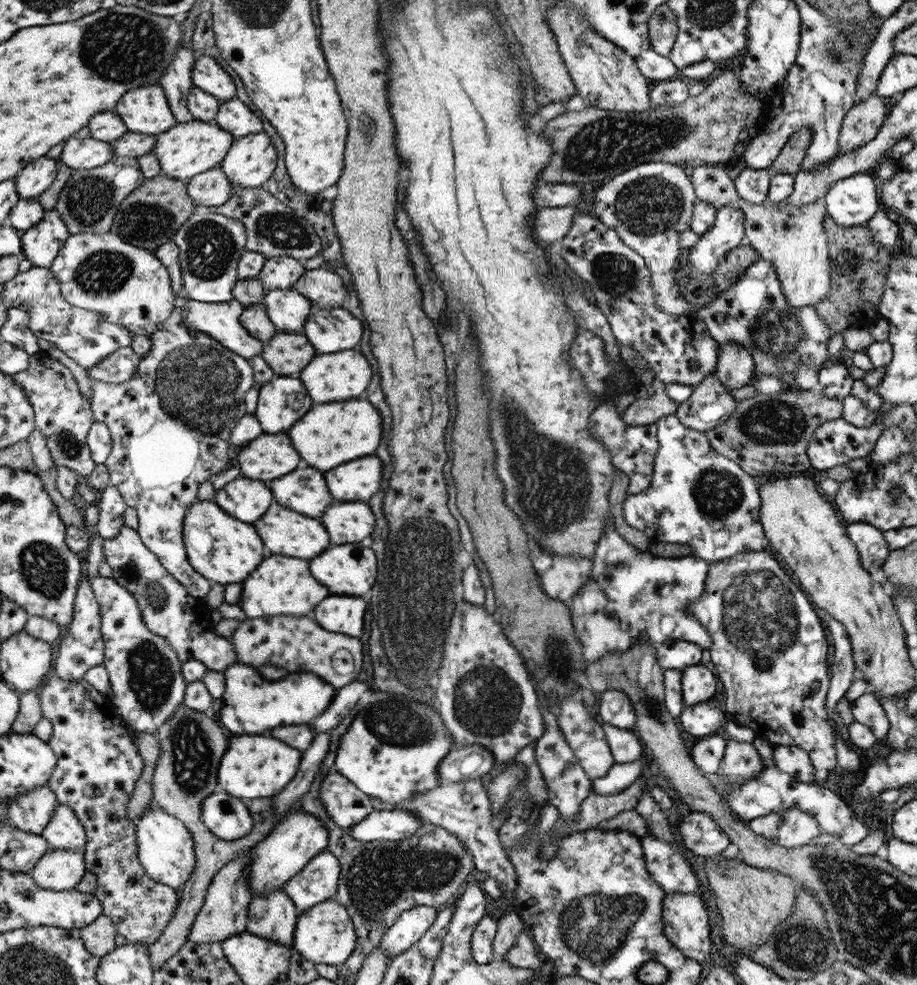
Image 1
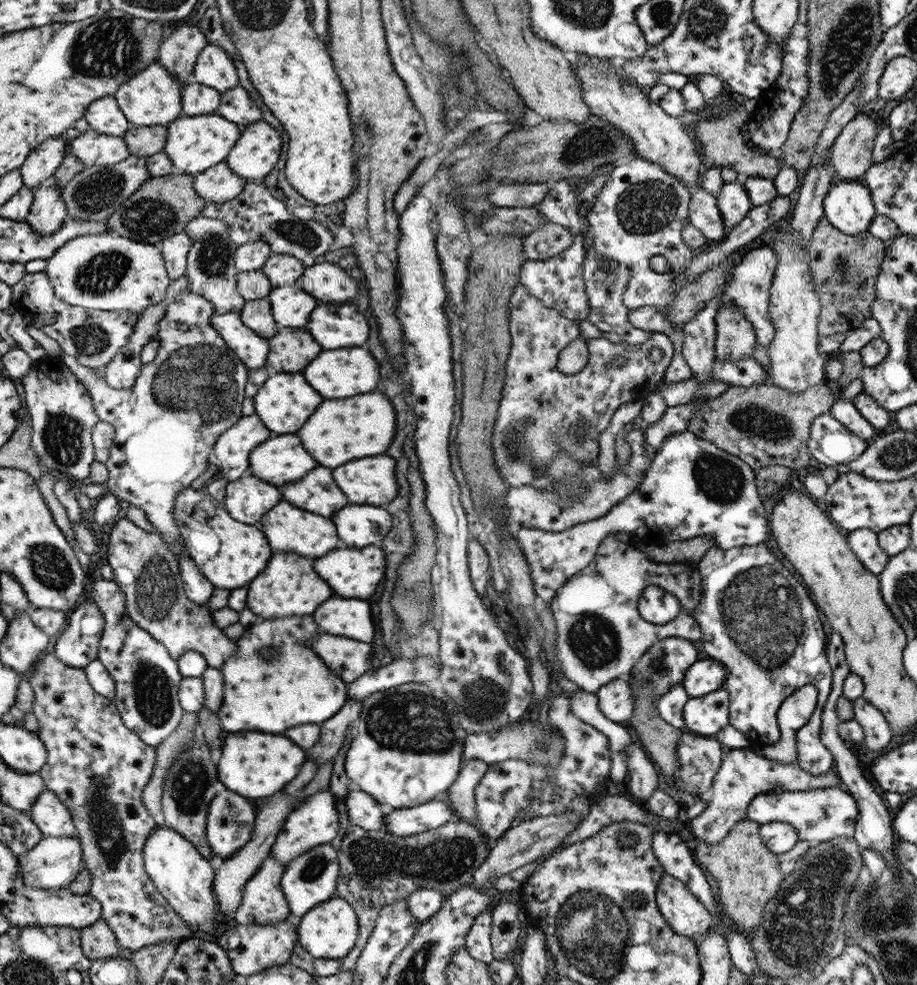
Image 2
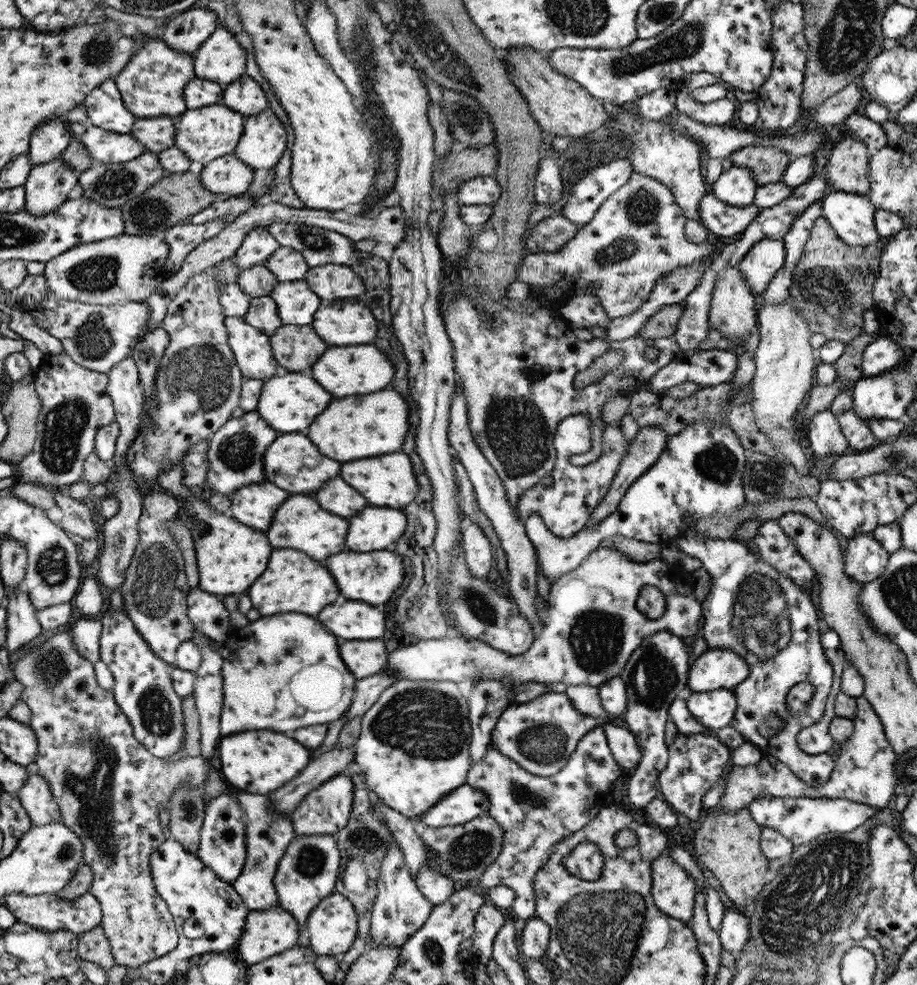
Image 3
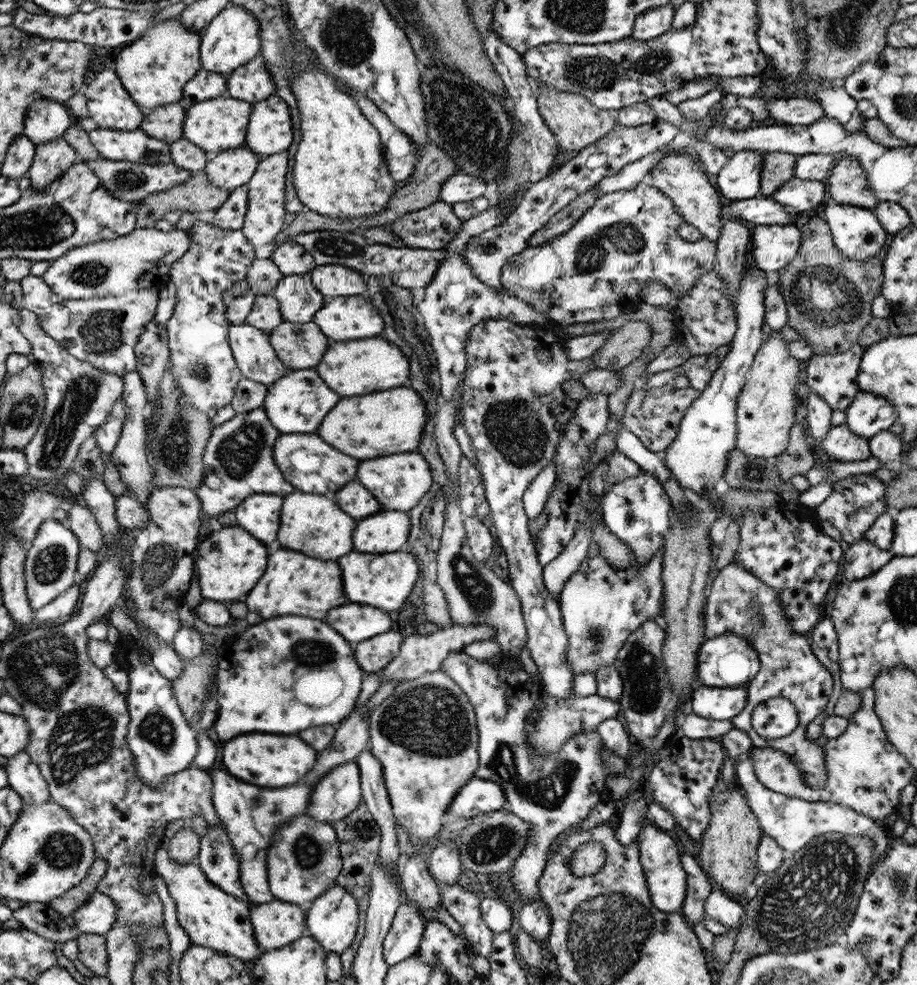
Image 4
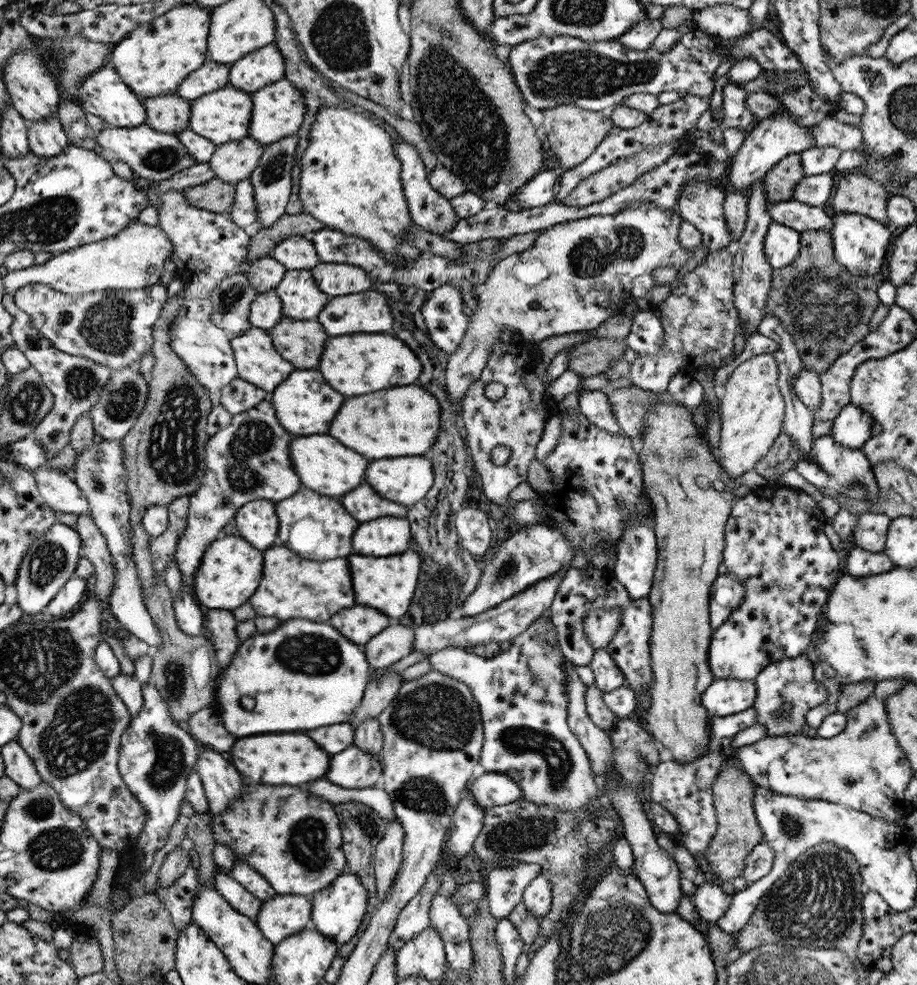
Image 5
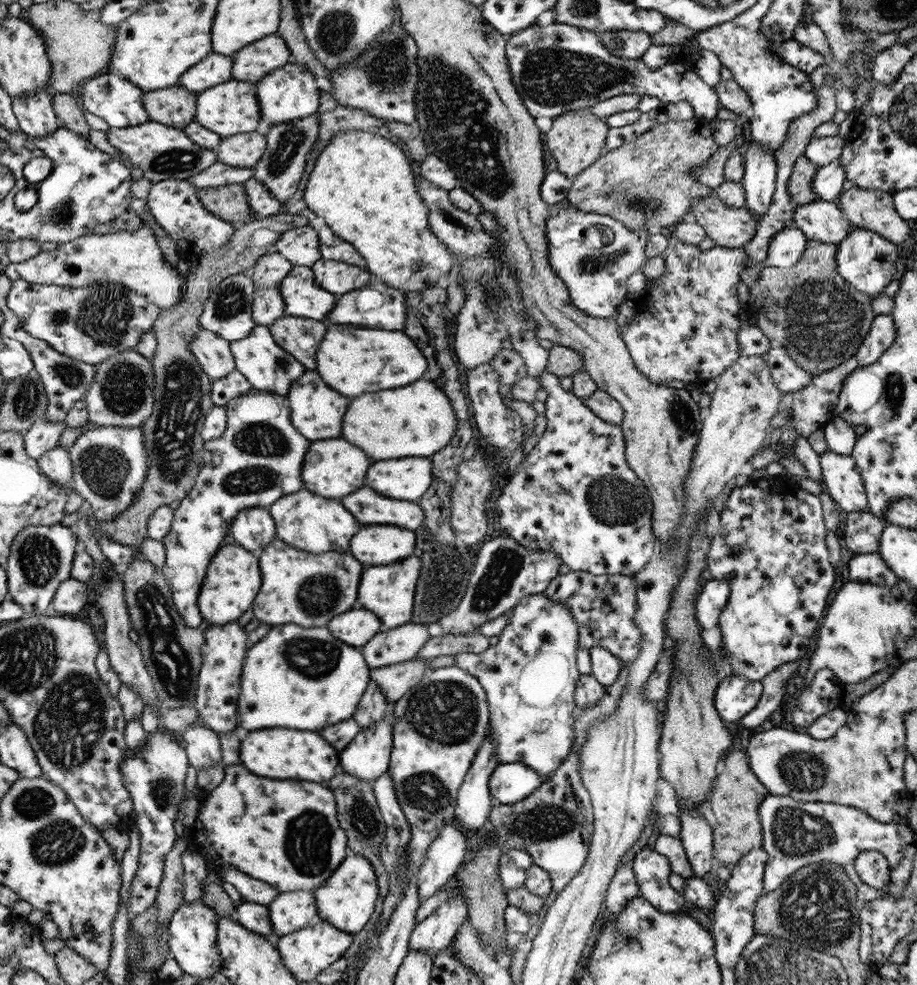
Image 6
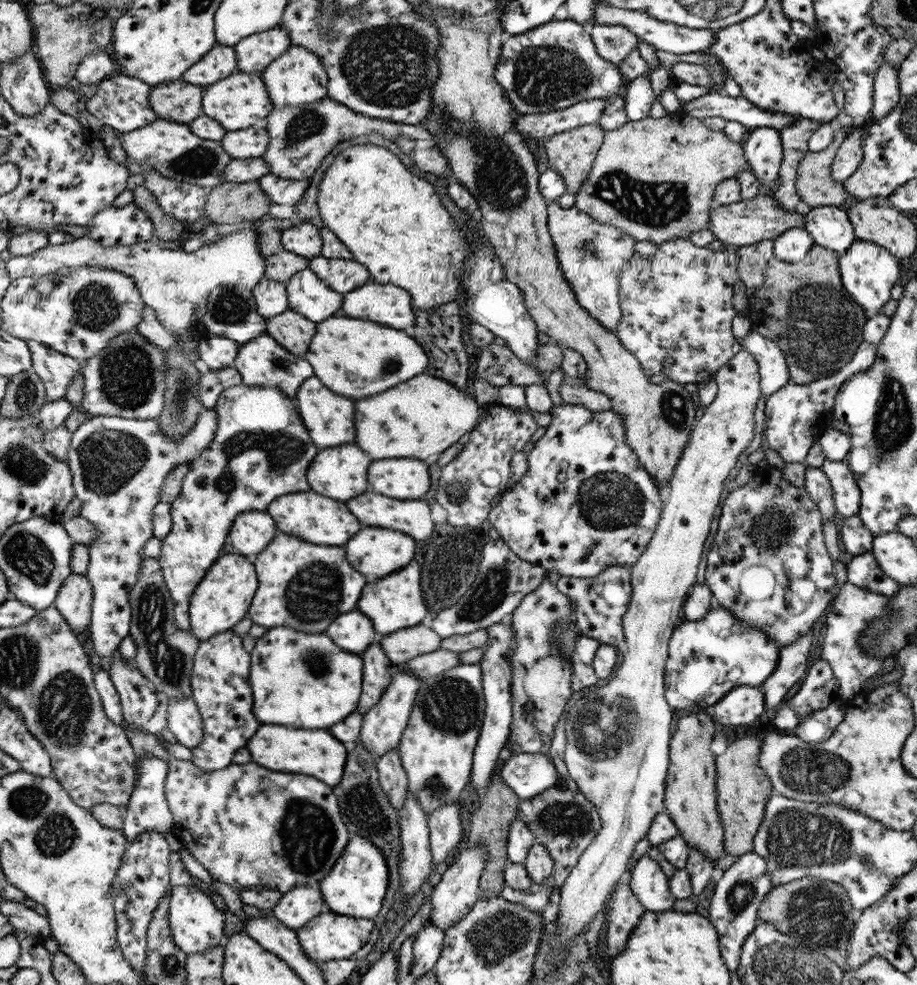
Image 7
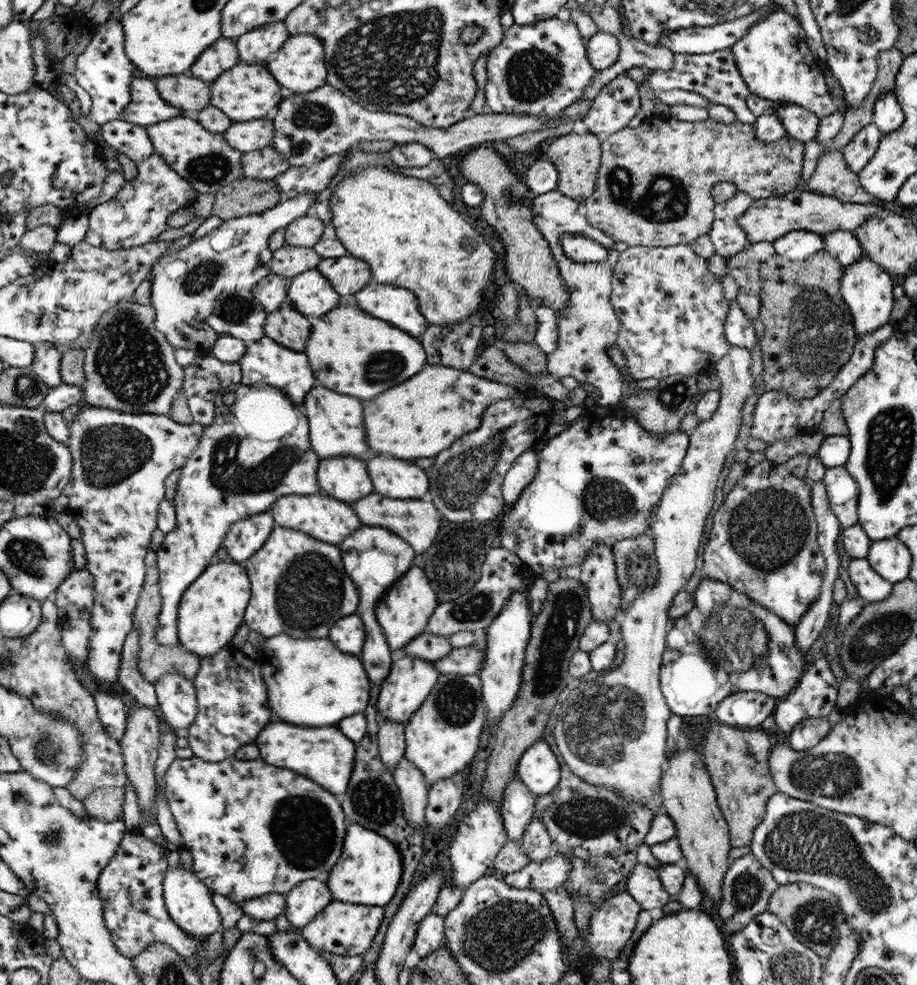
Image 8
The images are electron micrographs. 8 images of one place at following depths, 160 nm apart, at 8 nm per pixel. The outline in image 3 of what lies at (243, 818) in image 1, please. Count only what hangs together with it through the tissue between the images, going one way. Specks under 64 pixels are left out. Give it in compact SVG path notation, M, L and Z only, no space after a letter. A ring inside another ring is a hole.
M229 789L224 791L223 794L212 798L205 809L204 825L201 830L201 847L196 853L198 859L209 870L212 870L218 878L230 884L240 876L246 861L246 822L242 820L242 817L244 817L244 811L242 811L240 803L232 796Z

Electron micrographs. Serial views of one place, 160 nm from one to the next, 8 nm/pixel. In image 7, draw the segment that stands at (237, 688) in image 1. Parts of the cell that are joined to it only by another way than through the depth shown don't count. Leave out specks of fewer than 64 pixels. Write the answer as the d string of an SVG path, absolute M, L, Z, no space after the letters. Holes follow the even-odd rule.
M287 626L274 627L257 638L250 654L254 654L254 694L258 694L258 718L262 718L262 724L318 730L330 728L356 712L364 691L364 658L339 647L327 632L310 634Z

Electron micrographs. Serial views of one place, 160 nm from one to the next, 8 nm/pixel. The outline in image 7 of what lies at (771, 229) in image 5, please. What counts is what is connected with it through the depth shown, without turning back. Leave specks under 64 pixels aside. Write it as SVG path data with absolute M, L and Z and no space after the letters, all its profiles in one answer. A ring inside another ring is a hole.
M800 227L790 228L773 241L773 256L782 262L797 263L814 245L813 238L806 230Z

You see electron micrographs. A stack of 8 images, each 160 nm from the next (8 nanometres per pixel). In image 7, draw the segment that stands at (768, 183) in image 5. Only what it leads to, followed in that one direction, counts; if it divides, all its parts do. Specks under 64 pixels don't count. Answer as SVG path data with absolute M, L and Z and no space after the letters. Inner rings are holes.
M833 123L834 142L820 152L808 151L797 168L796 192L802 205L808 209L821 206L839 206L850 202L853 197L844 190L843 182L831 177L831 164L838 147L846 138L846 130L838 123Z

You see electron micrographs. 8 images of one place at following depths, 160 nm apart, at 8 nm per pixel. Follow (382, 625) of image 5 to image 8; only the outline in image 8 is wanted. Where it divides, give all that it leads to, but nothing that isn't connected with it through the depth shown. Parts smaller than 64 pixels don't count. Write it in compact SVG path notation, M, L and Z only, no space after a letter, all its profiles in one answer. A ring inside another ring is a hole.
M352 614L350 618L340 618L330 629L328 638L337 645L338 650L360 656L367 639L362 617Z

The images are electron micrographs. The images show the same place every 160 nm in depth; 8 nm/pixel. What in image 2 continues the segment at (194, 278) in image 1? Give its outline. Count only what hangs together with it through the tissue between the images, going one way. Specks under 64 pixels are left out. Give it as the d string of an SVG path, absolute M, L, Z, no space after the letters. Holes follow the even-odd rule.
M198 216L185 226L183 232L192 239L185 270L190 291L194 295L204 296L213 303L218 314L224 314L225 312L240 314L246 300L240 296L237 289L239 270L235 265L235 252L239 245L231 237L227 222L216 217Z

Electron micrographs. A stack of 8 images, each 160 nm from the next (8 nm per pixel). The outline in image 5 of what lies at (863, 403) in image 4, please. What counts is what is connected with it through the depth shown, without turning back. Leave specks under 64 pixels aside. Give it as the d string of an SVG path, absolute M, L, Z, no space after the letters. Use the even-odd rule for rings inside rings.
M848 404L834 419L829 435L842 446L861 448L872 436L874 420L854 404Z

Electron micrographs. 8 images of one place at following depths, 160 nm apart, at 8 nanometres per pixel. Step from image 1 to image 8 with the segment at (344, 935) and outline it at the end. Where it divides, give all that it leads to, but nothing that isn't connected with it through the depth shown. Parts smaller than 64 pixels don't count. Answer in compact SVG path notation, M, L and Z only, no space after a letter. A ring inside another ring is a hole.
M350 824L345 835L344 853L329 874L327 884L333 892L333 900L360 904L362 906L385 907L397 895L398 886L404 877L404 860L393 840L378 832Z

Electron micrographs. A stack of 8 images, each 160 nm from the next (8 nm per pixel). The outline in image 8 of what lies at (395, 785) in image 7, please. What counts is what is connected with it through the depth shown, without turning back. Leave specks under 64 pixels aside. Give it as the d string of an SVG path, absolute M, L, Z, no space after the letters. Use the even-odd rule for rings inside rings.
M382 718L379 723L378 740L380 742L381 761L391 771L405 757L405 723L392 722Z

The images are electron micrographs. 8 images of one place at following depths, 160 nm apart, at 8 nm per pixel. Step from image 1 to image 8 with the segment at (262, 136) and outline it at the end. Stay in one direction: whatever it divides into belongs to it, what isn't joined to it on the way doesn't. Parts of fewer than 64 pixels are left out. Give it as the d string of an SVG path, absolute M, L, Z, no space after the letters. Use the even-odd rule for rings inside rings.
M294 34L285 45L266 63L285 93L309 93L328 82L328 66L325 47L316 34Z

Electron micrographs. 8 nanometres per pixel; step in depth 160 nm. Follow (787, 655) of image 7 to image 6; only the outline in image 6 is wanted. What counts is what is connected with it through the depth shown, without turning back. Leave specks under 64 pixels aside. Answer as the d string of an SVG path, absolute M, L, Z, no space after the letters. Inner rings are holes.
M800 660L786 662L761 680L763 684L761 697L756 706L737 722L738 726L754 728L762 724L764 720L772 718L772 712L780 706L782 696L786 694L788 682L792 680L794 672L798 670L799 662Z

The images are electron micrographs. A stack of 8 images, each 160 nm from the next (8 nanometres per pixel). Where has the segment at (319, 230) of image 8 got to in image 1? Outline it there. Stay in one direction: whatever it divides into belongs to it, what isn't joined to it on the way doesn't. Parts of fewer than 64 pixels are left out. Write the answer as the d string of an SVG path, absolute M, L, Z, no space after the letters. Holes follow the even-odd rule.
M289 256L272 257L265 262L259 276L267 291L292 289L307 270L301 260Z

